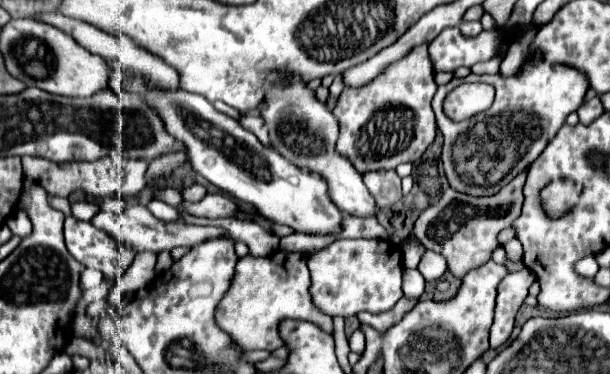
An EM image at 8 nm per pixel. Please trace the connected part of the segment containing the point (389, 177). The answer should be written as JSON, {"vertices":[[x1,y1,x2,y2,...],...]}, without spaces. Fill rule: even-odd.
{"vertices":[[380,170,380,172,366,172,364,184,368,186,370,194,376,200,378,208,386,208,396,204,402,198,400,176,396,170]]}

